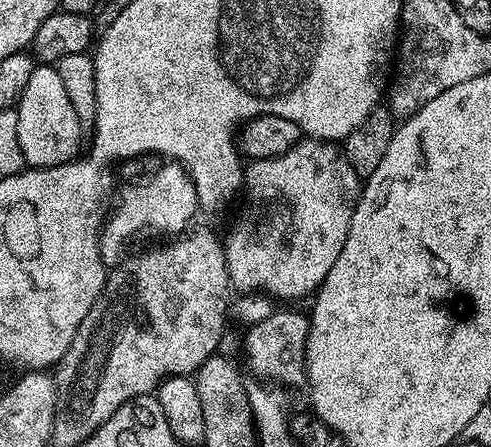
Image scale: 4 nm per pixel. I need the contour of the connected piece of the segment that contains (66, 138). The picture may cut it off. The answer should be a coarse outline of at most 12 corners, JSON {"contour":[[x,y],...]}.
{"contour":[[36,64],[17,106],[24,162],[76,160],[85,130],[54,64]]}

